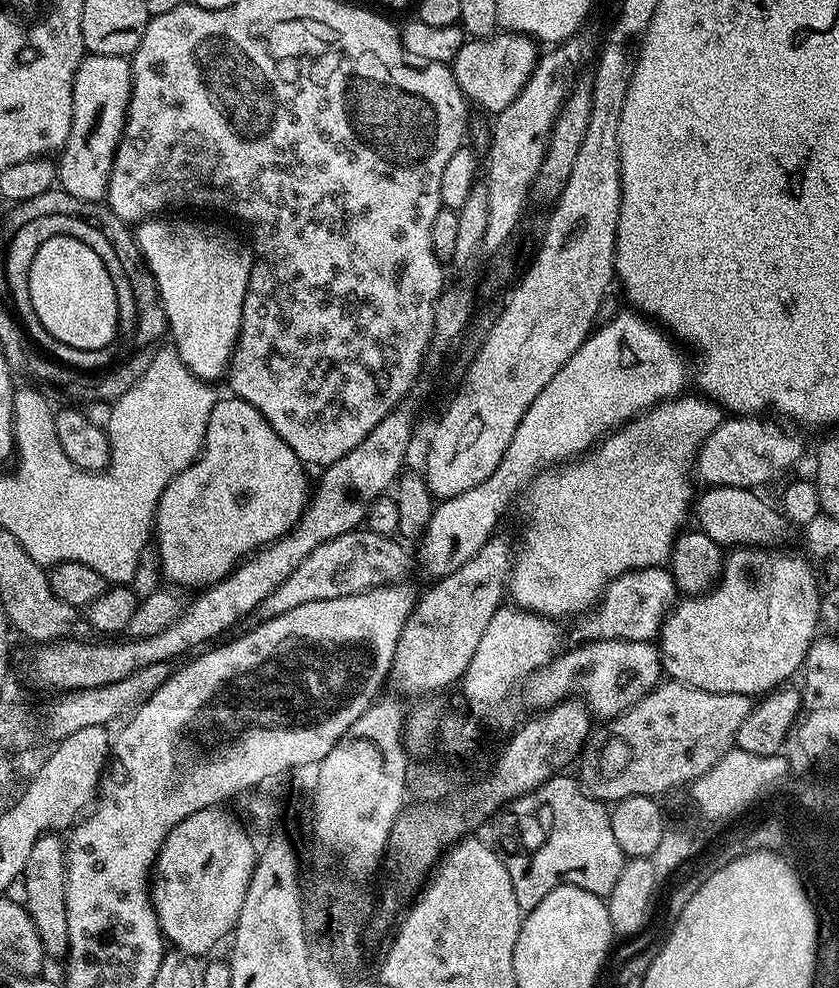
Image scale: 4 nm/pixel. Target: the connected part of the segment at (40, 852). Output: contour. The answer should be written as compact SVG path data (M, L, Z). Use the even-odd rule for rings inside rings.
M49 834L36 839L24 863L22 877L25 892L22 900L38 930L38 938L44 947L44 955L48 958L67 957L70 942L70 929L66 922L66 874L68 873L68 864L64 860L66 844L61 837L60 840L58 837L59 835Z

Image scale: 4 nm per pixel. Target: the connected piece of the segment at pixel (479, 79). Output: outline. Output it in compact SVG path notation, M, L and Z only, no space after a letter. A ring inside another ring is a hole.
M500 30L483 38L465 39L462 50L458 50L450 65L464 99L473 105L481 104L489 114L506 110L536 69L538 51L528 36L531 35L520 30Z

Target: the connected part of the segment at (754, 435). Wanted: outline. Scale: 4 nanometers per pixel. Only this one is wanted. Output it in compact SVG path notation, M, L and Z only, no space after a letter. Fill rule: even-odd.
M763 415L738 416L724 418L719 421L711 434L704 439L700 445L696 457L697 477L703 478L704 484L715 486L738 486L739 488L750 488L753 490L763 489L763 484L768 484L771 480L779 478L783 472L788 472L800 460L800 455L804 452L804 444L792 432L787 432L780 423L772 418L765 418Z

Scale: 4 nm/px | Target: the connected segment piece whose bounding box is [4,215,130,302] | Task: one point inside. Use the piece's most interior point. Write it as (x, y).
(24, 243)

